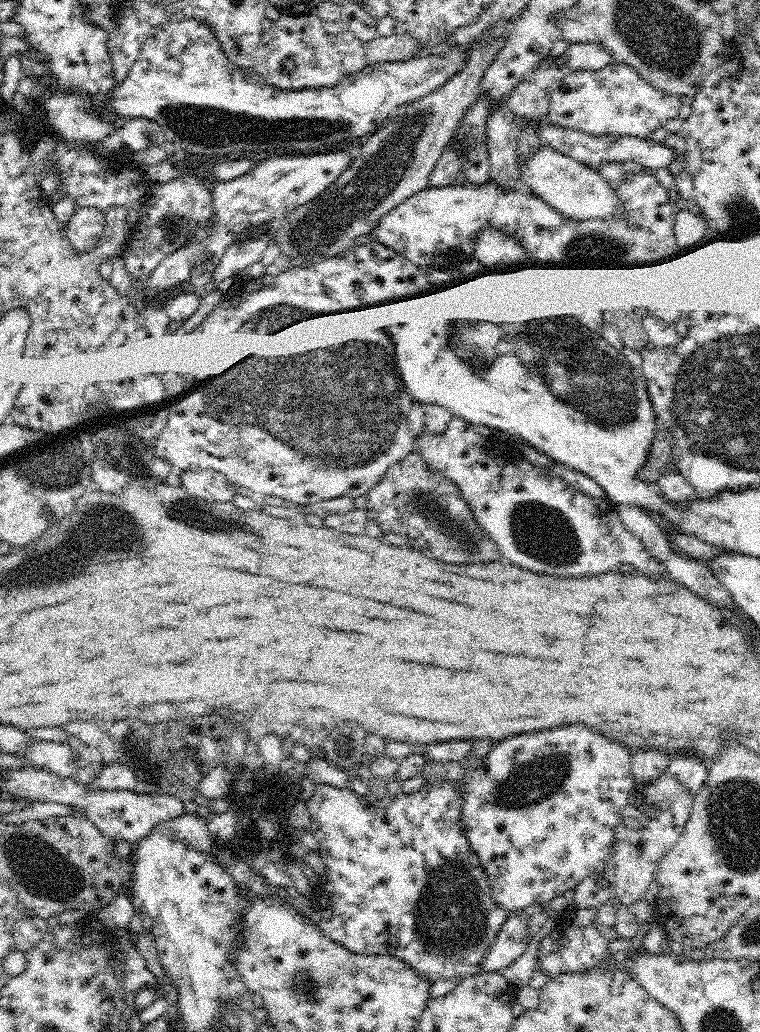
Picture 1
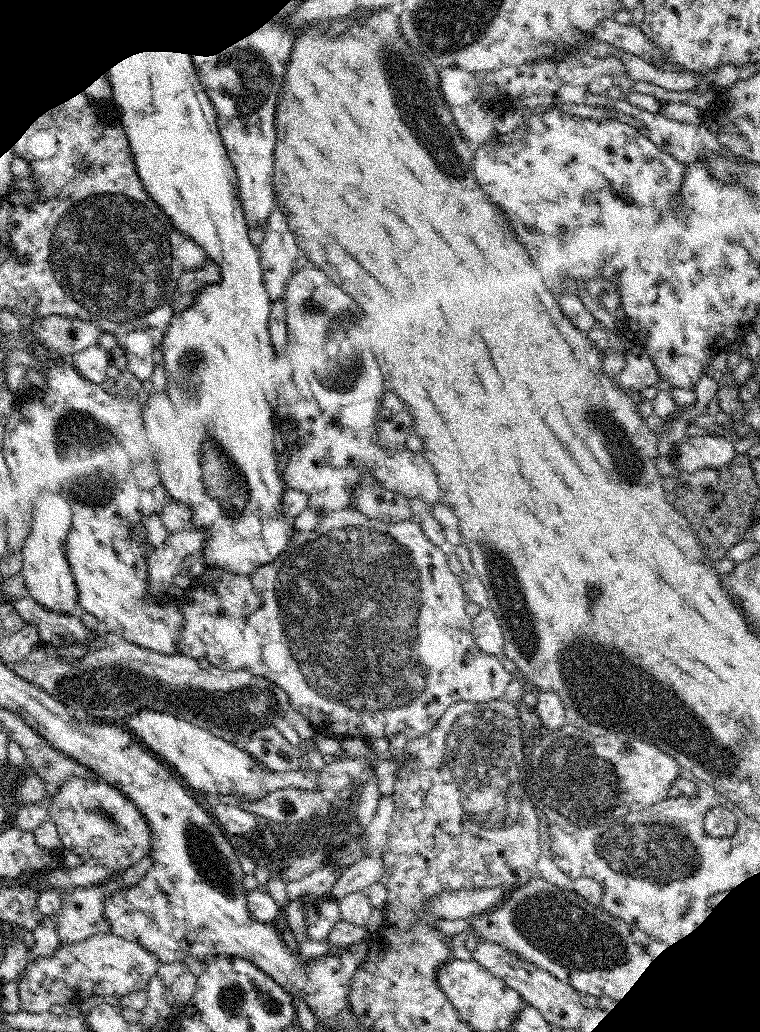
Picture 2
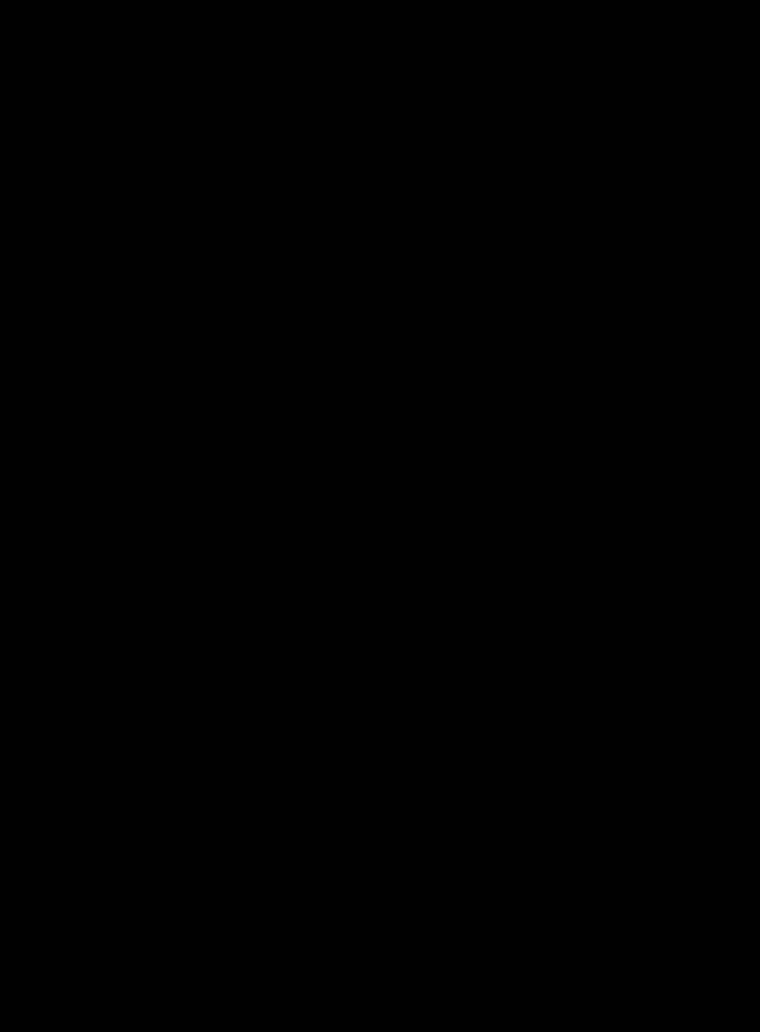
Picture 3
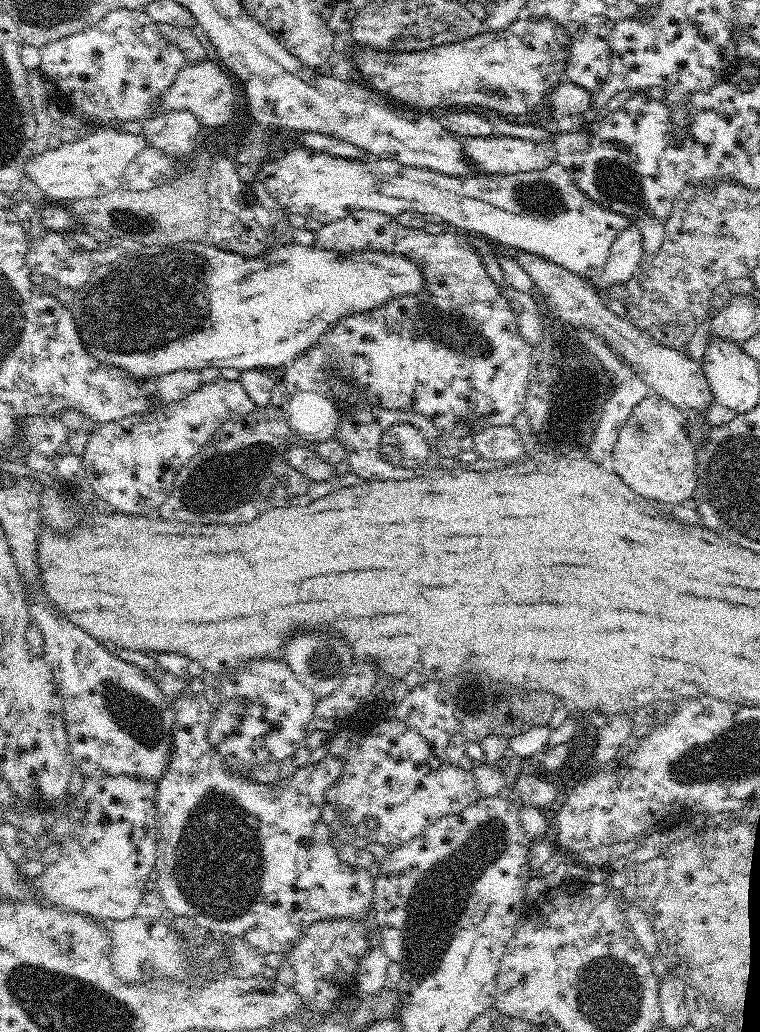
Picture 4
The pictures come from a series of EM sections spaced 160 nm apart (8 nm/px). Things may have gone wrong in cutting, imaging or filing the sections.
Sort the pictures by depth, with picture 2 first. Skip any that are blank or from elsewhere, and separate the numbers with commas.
2, 1, 4

